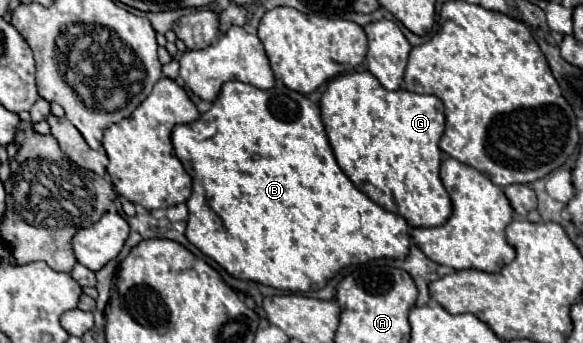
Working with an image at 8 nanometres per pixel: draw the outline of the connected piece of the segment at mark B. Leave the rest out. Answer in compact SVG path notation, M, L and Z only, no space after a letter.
M238 80L226 82L222 86L220 96L212 102L212 108L208 112L204 112L196 122L182 124L172 130L172 144L174 144L176 156L180 158L180 162L184 164L186 172L192 178L192 196L186 202L188 210L190 210L186 238L202 254L206 254L208 258L218 262L234 278L252 280L252 282L272 286L278 290L288 290L288 292L316 292L316 290L322 290L328 284L328 280L332 280L346 266L366 264L376 258L404 260L410 252L410 234L408 234L410 224L406 222L406 218L402 218L400 214L388 212L386 208L376 204L372 198L368 198L364 192L360 192L350 182L350 178L340 170L340 166L334 158L334 152L330 148L328 136L326 136L326 130L322 124L320 108L314 102L310 102L304 94L286 88L282 82L276 82L276 86L270 90L260 90L260 88L254 88L254 86L238 82Z

